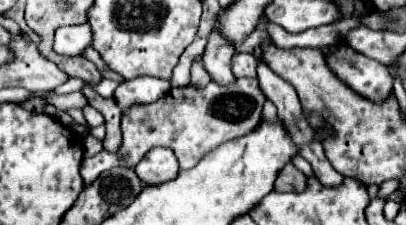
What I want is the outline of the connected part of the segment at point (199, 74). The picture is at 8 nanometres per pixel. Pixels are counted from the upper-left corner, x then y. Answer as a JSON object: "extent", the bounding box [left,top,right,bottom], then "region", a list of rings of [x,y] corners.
{"extent":[191,57,211,87],"region":[[[197,57],[195,63],[193,63],[193,67],[191,67],[191,85],[195,85],[195,87],[205,87],[209,81],[211,81],[211,77],[209,77],[209,73],[203,69],[201,57]]]}

